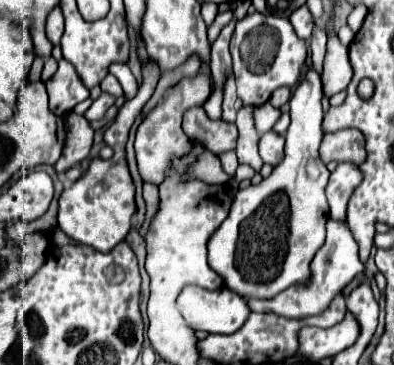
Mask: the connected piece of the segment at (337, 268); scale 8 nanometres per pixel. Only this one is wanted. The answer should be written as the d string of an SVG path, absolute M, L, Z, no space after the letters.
M329 217L329 221L327 221L327 241L311 261L311 271L313 271L311 281L307 285L293 285L287 291L279 293L275 299L269 299L269 301L249 299L247 303L249 303L249 309L255 311L255 313L271 313L273 311L273 313L289 317L289 319L303 319L303 317L309 317L309 315L319 315L319 311L323 311L333 301L333 297L347 283L351 283L351 279L355 275L363 273L365 269L365 265L359 259L359 245L353 239L353 233L347 227L347 223L345 221L339 223L337 219Z

